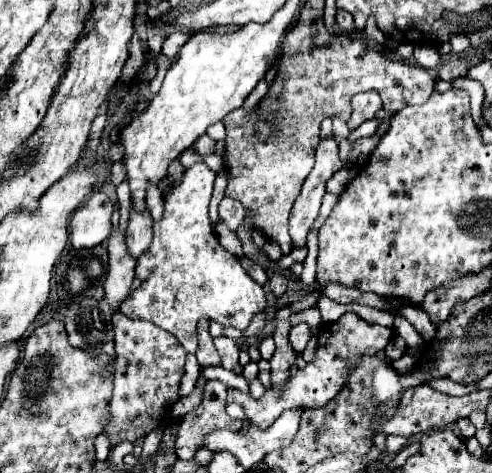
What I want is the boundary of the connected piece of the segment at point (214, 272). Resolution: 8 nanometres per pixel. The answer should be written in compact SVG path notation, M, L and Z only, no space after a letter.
M196 162L186 170L182 184L170 190L164 198L164 218L154 224L154 240L136 264L142 286L120 306L126 316L146 318L174 334L190 354L198 350L196 330L202 318L246 330L252 316L268 308L264 288L246 274L236 256L218 244L208 218L212 184L214 172L204 162Z

